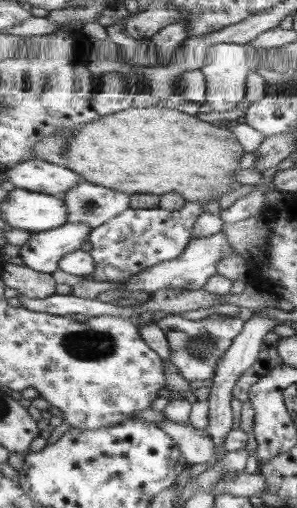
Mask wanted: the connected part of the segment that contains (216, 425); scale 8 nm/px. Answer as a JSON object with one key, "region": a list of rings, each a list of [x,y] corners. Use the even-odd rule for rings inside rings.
{"region":[[[252,315],[251,318],[246,321],[246,325],[243,327],[242,333],[235,338],[233,346],[224,354],[224,357],[219,361],[216,377],[213,378],[213,385],[210,404],[210,423],[205,428],[206,433],[211,435],[214,439],[215,447],[219,456],[225,456],[227,454],[227,448],[225,448],[225,437],[233,428],[233,408],[231,408],[231,400],[233,400],[233,389],[239,380],[239,377],[258,359],[258,354],[264,345],[264,338],[279,324],[277,318],[271,317],[271,315]]]}

